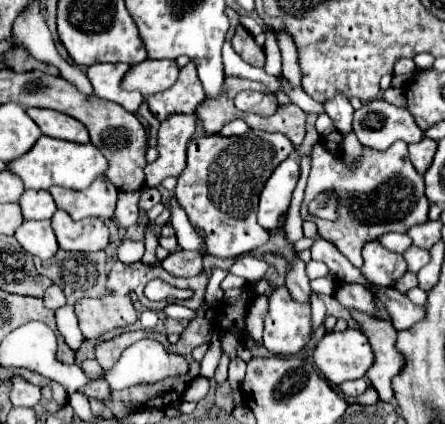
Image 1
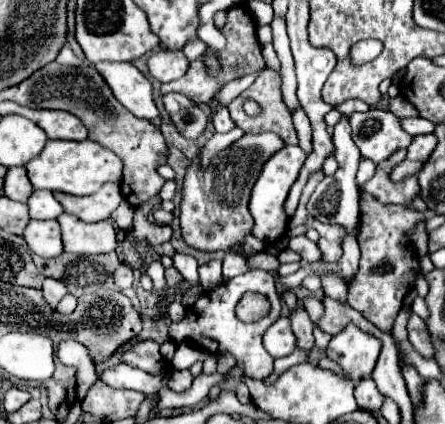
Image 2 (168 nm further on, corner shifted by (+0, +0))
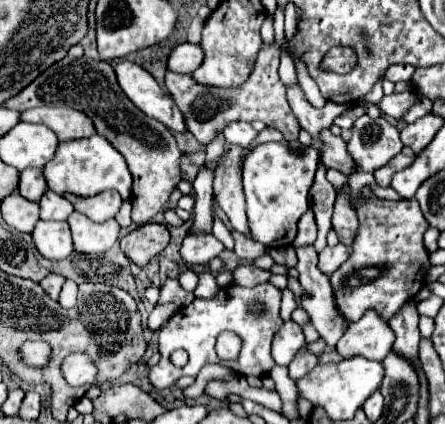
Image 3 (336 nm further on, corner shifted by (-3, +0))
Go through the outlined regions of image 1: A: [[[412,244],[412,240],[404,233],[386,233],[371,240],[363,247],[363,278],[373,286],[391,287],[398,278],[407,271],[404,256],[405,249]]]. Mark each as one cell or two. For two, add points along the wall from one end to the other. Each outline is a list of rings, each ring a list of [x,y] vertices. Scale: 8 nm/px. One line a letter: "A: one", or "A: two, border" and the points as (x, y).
A: two, border (376, 240), (385, 248), (400, 254)

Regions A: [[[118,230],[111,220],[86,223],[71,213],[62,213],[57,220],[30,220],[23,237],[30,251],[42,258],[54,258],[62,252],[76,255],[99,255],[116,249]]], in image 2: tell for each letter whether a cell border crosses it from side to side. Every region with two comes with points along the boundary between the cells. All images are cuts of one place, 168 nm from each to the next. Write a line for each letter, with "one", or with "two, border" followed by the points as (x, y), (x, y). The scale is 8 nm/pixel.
A: two, border (57, 219), (60, 235), (63, 251)

